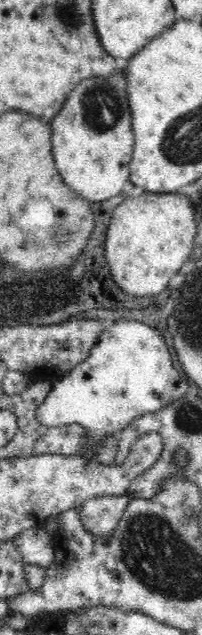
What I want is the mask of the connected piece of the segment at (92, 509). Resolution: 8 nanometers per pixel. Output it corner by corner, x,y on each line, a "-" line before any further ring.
129,493
91,498
79,508
80,519
89,535
107,543
117,529
129,502
133,496

